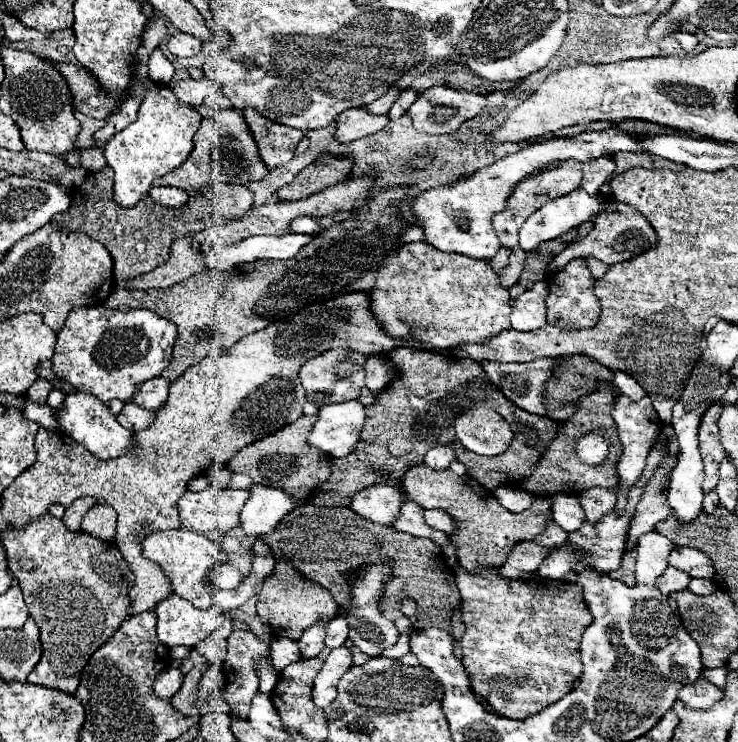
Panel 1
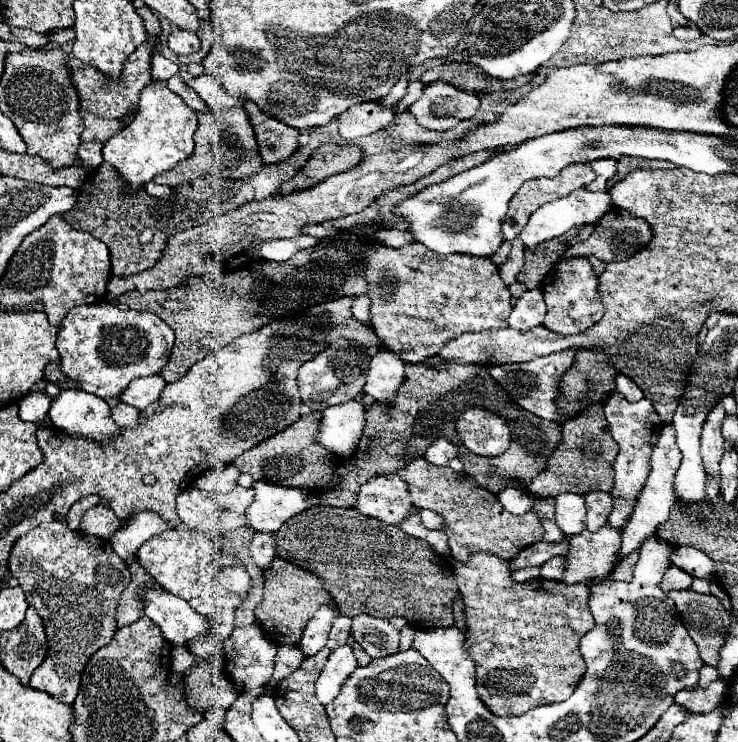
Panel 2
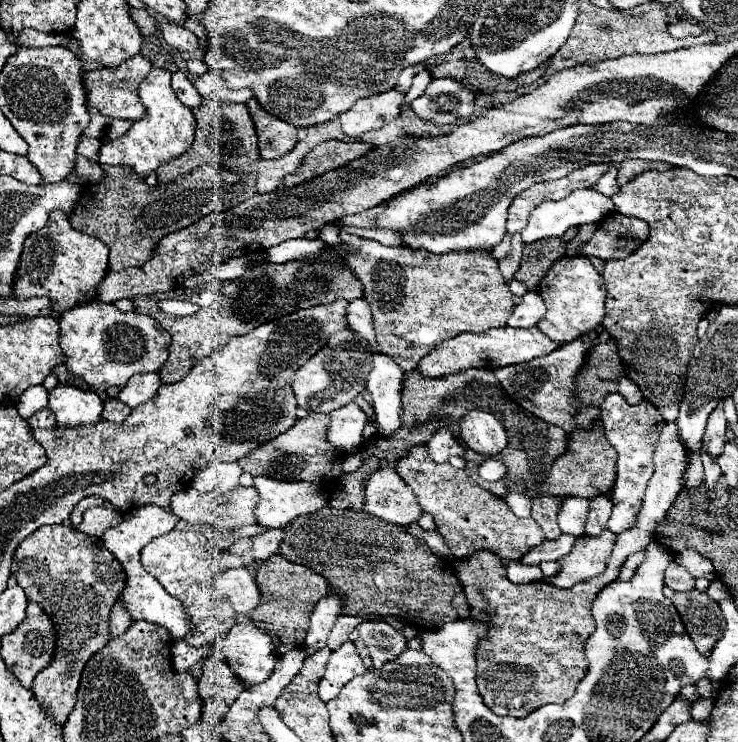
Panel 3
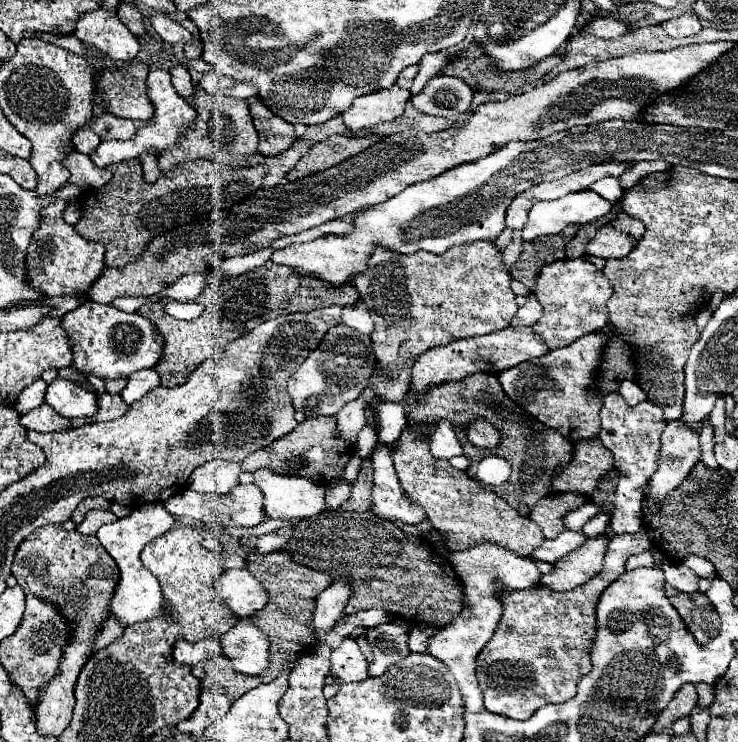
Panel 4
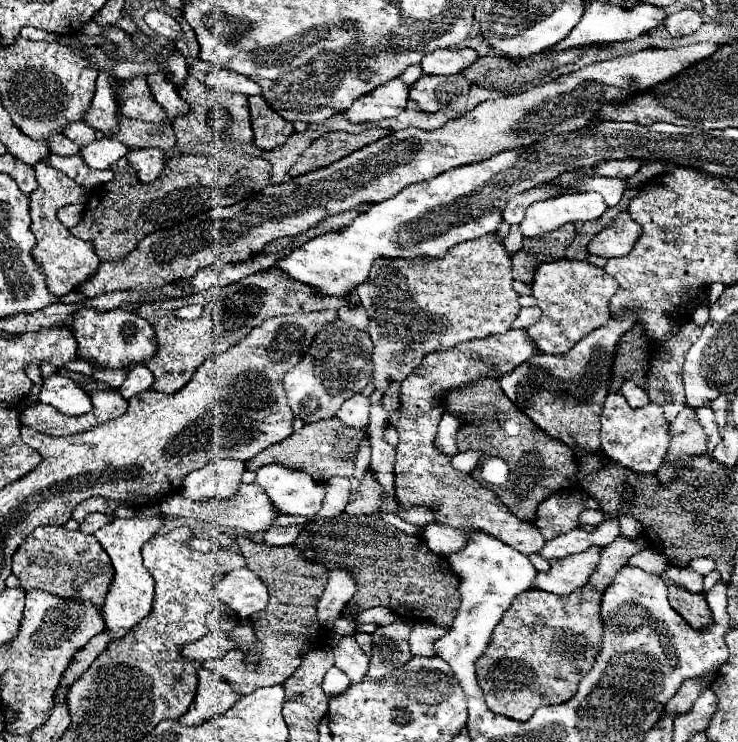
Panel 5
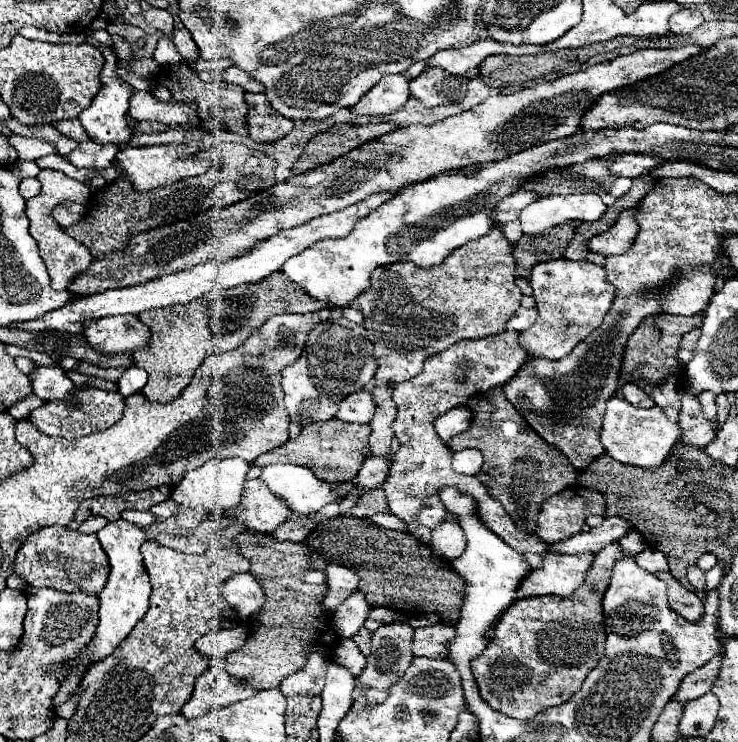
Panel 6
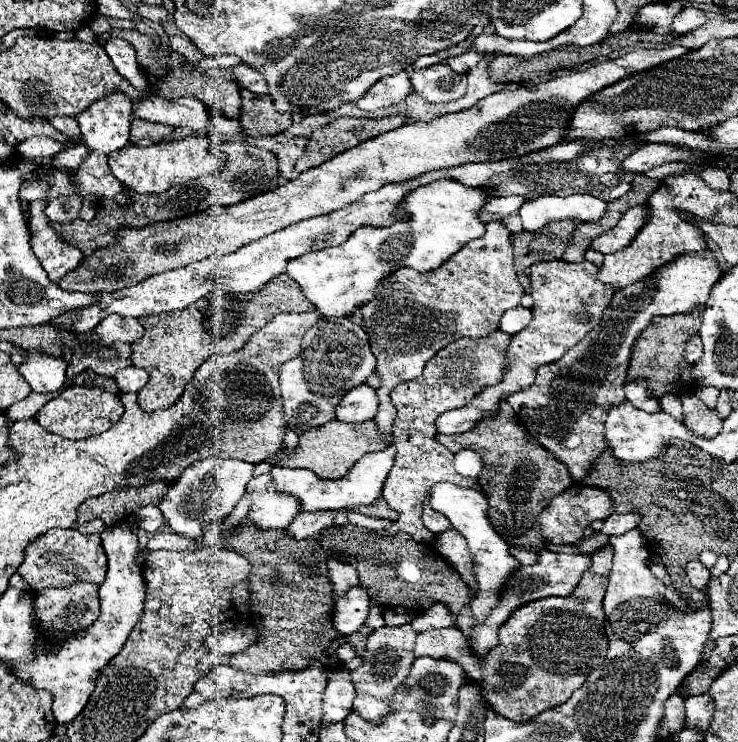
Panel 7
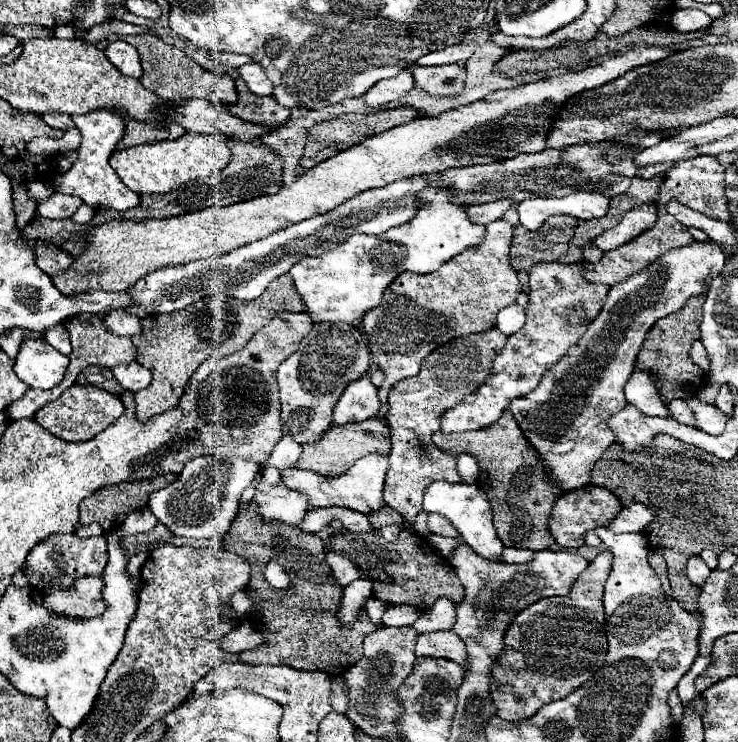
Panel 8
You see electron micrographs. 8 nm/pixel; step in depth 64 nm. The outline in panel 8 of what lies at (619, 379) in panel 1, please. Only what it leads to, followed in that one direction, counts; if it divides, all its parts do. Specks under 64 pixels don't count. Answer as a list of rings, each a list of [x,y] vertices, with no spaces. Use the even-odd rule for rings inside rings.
[[[634,372],[624,386],[624,394],[626,402],[636,406],[640,412],[650,416],[668,416],[668,408],[662,402],[650,374]]]

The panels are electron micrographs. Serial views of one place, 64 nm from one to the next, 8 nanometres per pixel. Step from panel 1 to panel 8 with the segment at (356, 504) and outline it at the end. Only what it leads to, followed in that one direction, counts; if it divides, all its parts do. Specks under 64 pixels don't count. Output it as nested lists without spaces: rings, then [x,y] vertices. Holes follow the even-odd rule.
[[[504,220],[490,222],[488,228],[486,228],[486,238],[480,246],[466,248],[464,252],[460,252],[452,260],[444,262],[436,272],[430,272],[430,274],[402,272],[384,290],[382,304],[366,312],[364,322],[362,322],[364,324],[364,336],[366,336],[368,348],[374,356],[374,360],[376,360],[378,368],[384,372],[384,384],[378,388],[378,396],[380,396],[378,418],[382,422],[386,422],[386,416],[388,416],[388,390],[396,382],[400,382],[404,378],[412,378],[414,374],[418,374],[420,364],[424,362],[424,358],[432,350],[436,350],[438,346],[442,346],[444,342],[450,342],[454,338],[460,338],[460,336],[466,336],[466,334],[478,334],[478,332],[494,328],[496,326],[496,314],[504,306],[516,304],[516,298],[522,292],[522,284],[516,276],[516,270],[510,264],[512,232],[514,232],[514,228]],[[428,514],[428,530],[432,534],[440,534],[440,536],[450,536],[450,538],[458,536],[456,528],[440,514]]]

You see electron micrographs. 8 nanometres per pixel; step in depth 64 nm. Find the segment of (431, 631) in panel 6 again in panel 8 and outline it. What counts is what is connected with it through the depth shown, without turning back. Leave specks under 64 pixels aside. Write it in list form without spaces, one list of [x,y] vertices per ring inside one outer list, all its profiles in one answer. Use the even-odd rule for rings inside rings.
[[[602,550],[580,574],[568,596],[542,598],[524,608],[508,626],[504,650],[490,670],[490,696],[500,718],[520,722],[534,716],[542,706],[566,698],[606,662],[602,590],[610,564],[612,554]],[[454,630],[420,634],[418,644],[415,646],[415,655],[416,657],[446,658],[452,662],[458,662],[462,668],[468,668],[466,646]]]

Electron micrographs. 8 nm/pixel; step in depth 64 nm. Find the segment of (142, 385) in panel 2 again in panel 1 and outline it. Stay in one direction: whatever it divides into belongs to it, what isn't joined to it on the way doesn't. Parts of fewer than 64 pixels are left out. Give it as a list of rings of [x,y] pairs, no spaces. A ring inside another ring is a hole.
[[[152,378],[144,382],[144,386],[140,386],[140,394],[134,398],[134,402],[148,410],[160,410],[160,406],[164,406],[164,402],[168,400],[168,388],[170,382],[166,378]]]

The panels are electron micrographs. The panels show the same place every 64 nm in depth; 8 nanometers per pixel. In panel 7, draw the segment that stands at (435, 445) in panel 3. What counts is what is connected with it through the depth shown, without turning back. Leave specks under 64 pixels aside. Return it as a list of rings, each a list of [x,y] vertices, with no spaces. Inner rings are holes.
[[[566,260],[538,262],[536,266],[530,268],[530,288],[532,288],[530,294],[534,298],[534,308],[532,308],[534,318],[528,328],[512,336],[508,348],[510,370],[504,374],[498,386],[488,386],[466,406],[440,414],[436,420],[438,434],[468,432],[480,418],[494,414],[498,410],[500,400],[506,400],[518,388],[530,386],[534,382],[534,370],[540,364],[558,362],[572,346],[576,346],[590,330],[594,330],[600,324],[602,314],[614,296],[614,288],[598,280],[598,266],[592,262],[578,262],[578,264]]]

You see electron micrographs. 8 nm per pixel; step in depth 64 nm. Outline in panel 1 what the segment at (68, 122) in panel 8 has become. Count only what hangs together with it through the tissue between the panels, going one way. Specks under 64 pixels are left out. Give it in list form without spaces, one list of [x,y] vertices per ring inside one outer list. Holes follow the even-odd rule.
[[[94,146],[94,148],[86,148],[82,150],[82,156],[80,156],[80,166],[88,172],[98,172],[106,166],[106,158],[102,154],[102,148],[100,146]]]

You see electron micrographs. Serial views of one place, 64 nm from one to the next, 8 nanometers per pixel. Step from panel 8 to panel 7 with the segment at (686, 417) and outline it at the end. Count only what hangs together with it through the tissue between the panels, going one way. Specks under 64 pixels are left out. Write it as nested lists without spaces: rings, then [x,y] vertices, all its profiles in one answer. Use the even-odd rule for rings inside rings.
[[[664,394],[664,398],[660,398],[660,406],[666,414],[670,414],[676,420],[682,420],[682,402],[678,396],[674,394]]]

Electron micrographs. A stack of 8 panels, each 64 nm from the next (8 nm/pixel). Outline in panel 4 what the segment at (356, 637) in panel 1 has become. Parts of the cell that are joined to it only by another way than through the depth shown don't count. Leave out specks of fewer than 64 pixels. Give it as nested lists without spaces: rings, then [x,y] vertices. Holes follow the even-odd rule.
[[[402,620],[366,628],[364,636],[374,652],[374,662],[368,668],[370,676],[384,674],[384,670],[390,664],[400,662],[410,652],[408,650],[409,626]]]

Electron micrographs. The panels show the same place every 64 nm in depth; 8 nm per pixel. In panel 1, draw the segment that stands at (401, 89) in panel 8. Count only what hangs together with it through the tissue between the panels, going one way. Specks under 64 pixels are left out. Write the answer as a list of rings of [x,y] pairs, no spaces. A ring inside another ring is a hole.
[[[350,108],[338,116],[338,128],[334,132],[334,140],[340,144],[370,136],[380,132],[388,124],[388,116],[372,116],[366,108]]]

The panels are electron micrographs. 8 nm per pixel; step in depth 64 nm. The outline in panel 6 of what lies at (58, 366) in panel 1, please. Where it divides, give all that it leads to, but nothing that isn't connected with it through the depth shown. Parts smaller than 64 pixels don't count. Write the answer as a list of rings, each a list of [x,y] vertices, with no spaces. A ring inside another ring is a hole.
[[[132,314],[86,318],[82,332],[82,338],[88,342],[88,346],[106,354],[108,358],[116,354],[134,354],[136,350],[146,350],[150,336],[150,328]]]

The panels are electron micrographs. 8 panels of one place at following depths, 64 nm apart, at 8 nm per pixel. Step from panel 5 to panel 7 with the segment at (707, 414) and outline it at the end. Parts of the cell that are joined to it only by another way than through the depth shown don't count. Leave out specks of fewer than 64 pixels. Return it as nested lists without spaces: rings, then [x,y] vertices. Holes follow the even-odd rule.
[[[698,388],[696,394],[710,410],[716,408],[716,398],[718,398],[718,390],[716,388]]]

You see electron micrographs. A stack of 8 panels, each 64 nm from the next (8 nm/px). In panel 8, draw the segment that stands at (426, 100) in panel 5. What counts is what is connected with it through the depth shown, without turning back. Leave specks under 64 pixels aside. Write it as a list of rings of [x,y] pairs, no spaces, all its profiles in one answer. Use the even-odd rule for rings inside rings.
[[[458,64],[450,66],[412,66],[414,86],[438,98],[456,98],[464,90],[466,70]]]

